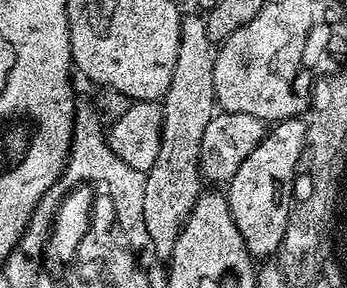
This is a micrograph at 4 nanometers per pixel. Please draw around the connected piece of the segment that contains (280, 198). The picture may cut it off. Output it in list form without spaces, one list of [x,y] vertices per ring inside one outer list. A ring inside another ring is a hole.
[[[303,117],[287,118],[285,122],[275,123],[265,133],[264,139],[242,160],[242,168],[234,172],[231,182],[226,186],[226,197],[230,204],[230,216],[234,216],[234,224],[238,224],[238,232],[242,232],[242,240],[246,248],[251,252],[253,259],[268,260],[277,253],[282,244],[282,236],[286,232],[286,224],[290,216],[292,207],[292,189],[296,172],[300,169],[300,157],[304,151],[304,141],[306,140],[306,121]]]

